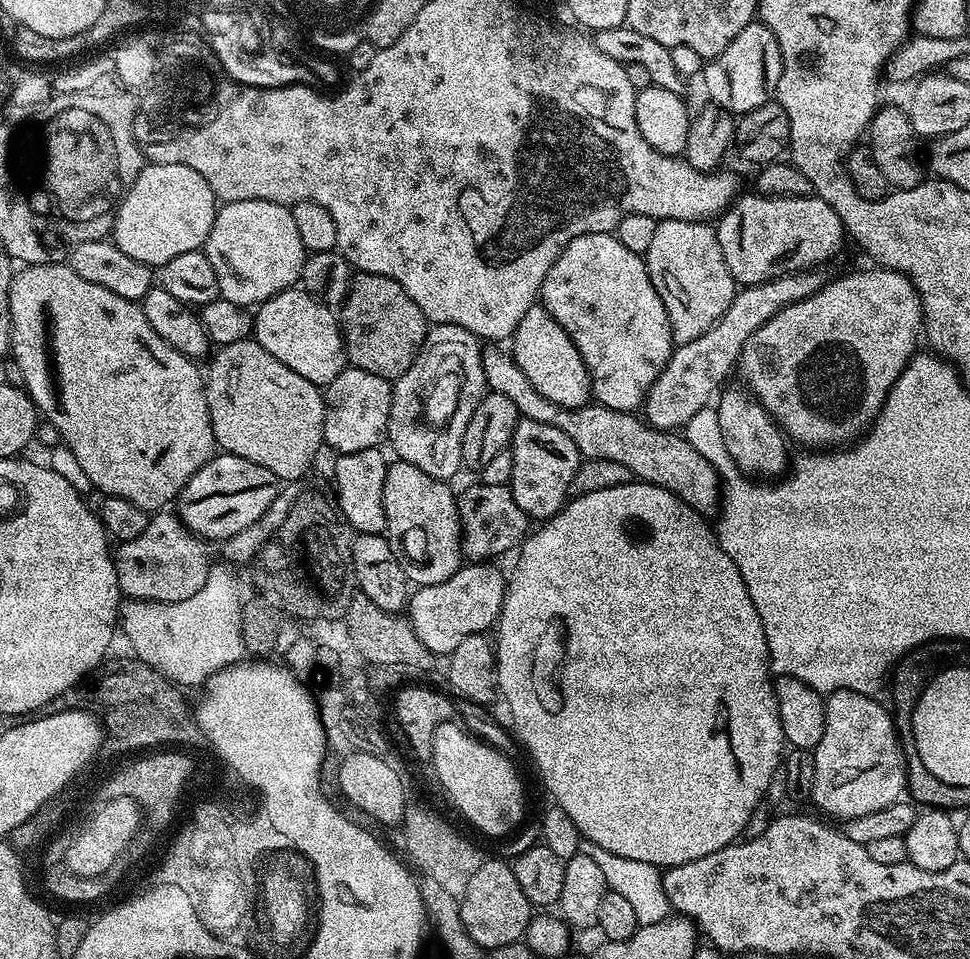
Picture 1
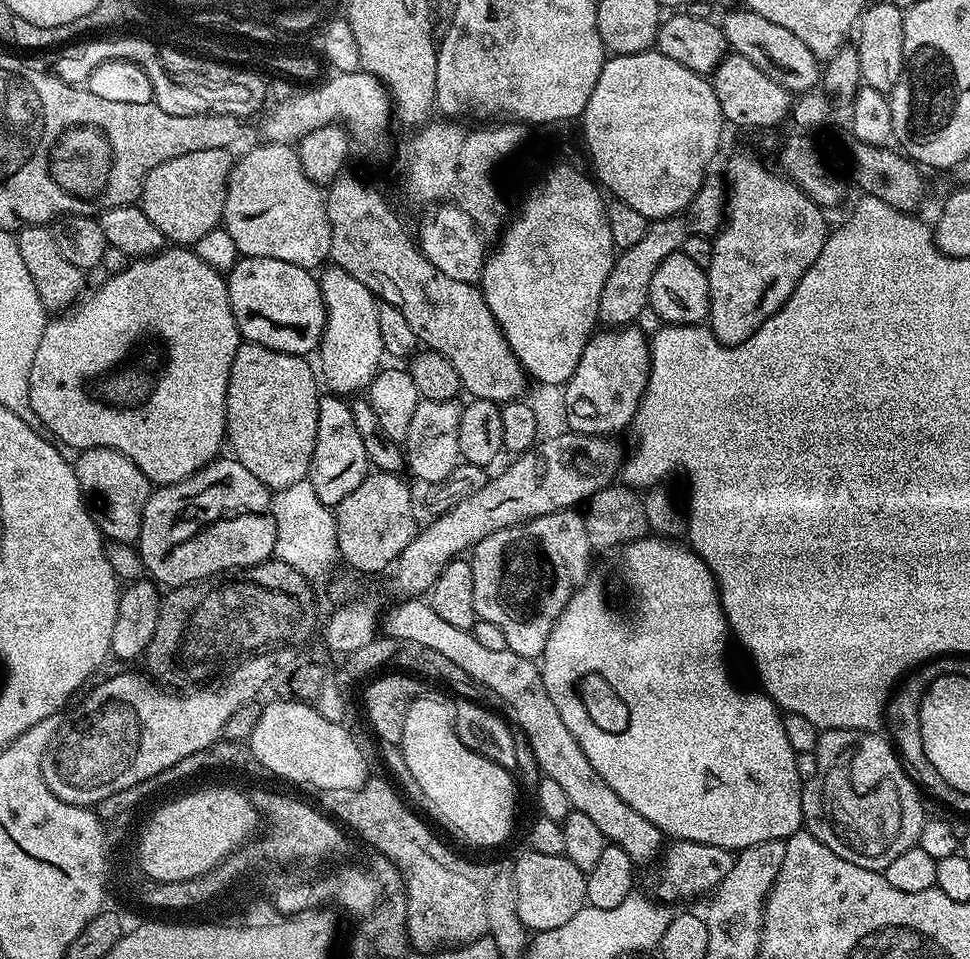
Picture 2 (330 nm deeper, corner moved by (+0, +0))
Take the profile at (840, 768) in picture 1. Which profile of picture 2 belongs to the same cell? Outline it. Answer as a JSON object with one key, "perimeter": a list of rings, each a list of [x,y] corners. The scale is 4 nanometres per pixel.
{"perimeter":[[[849,728],[821,731],[815,750],[818,774],[803,785],[802,814],[803,827],[811,836],[818,838],[822,846],[834,850],[838,858],[846,858],[846,862],[854,862],[854,866],[883,873],[884,868],[902,854],[902,850],[917,847],[926,813],[920,801],[921,789],[908,775],[895,747],[880,734],[876,730],[863,732]]]}

